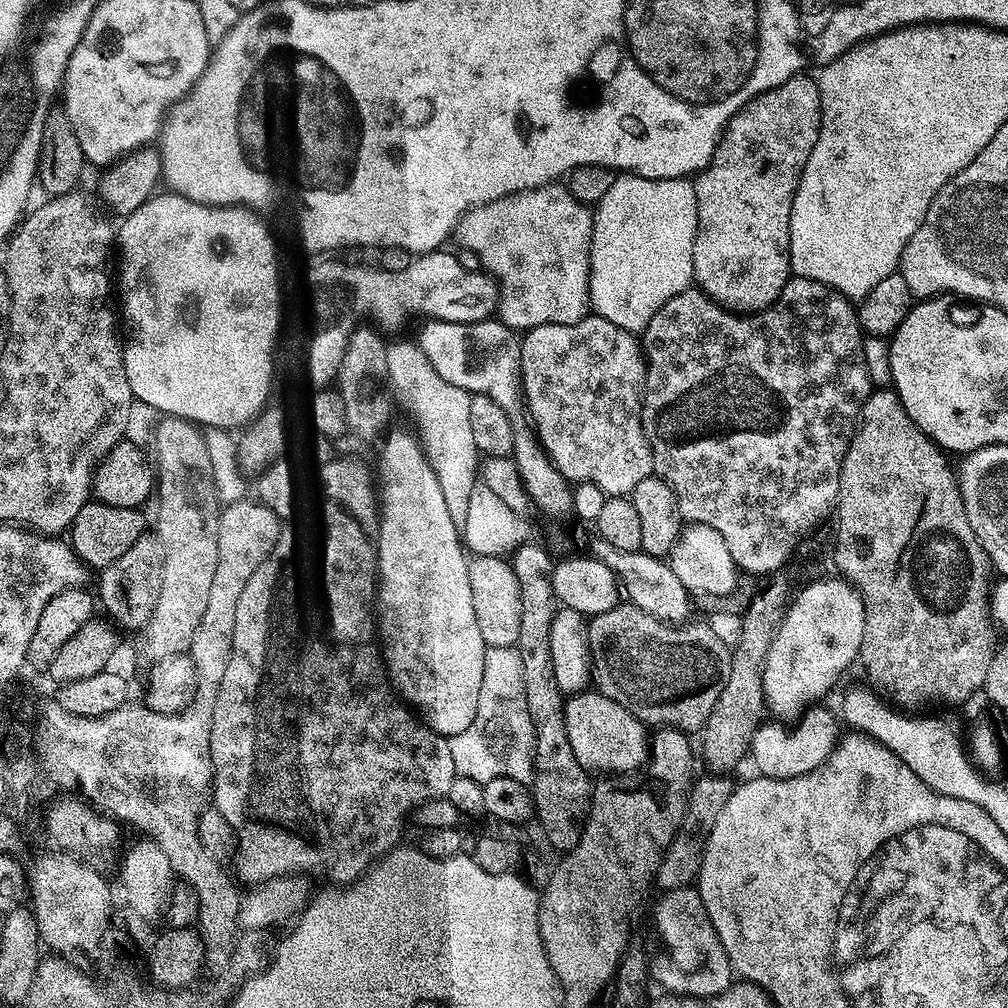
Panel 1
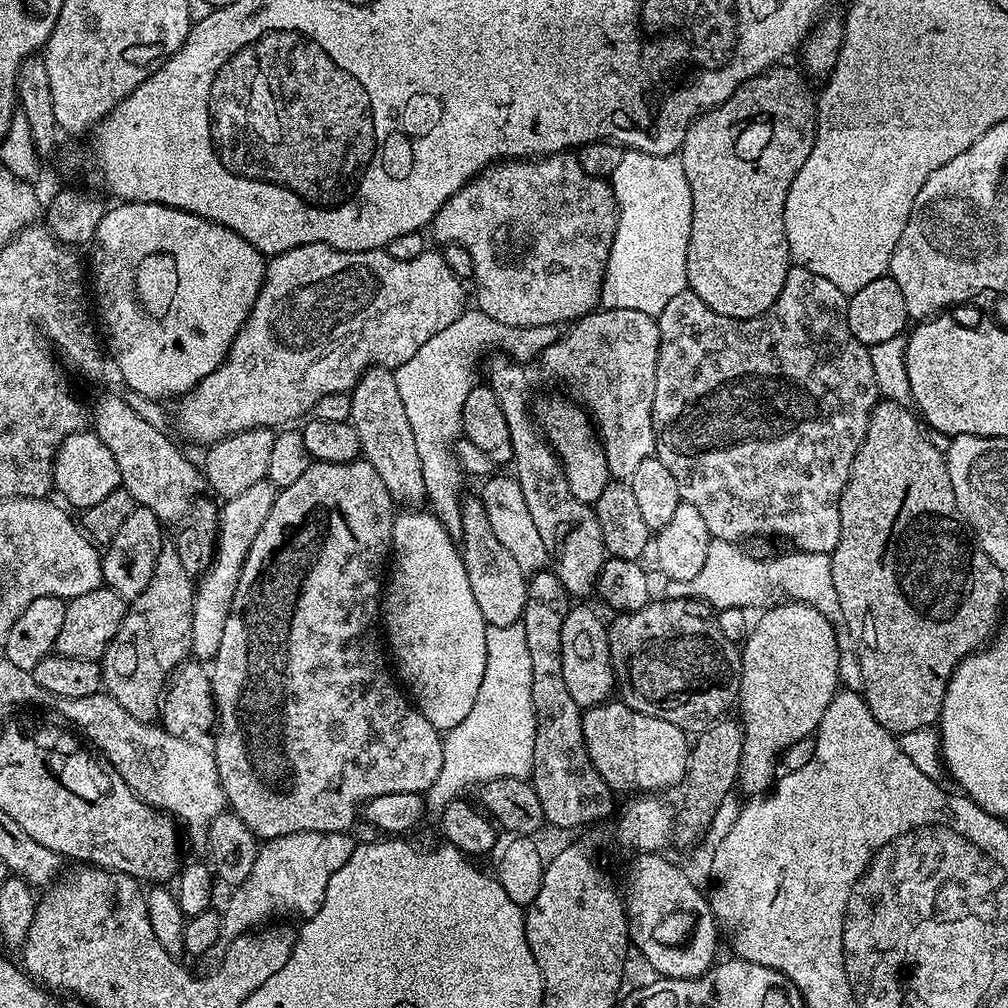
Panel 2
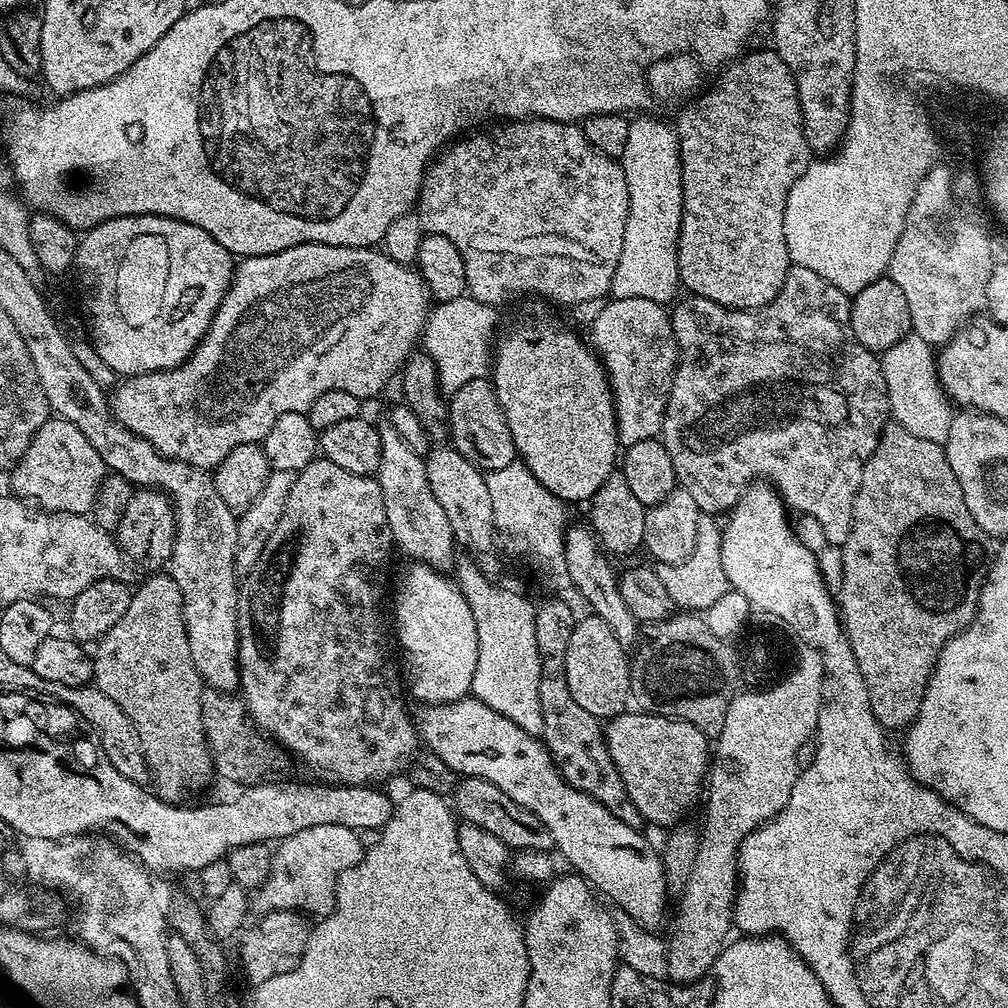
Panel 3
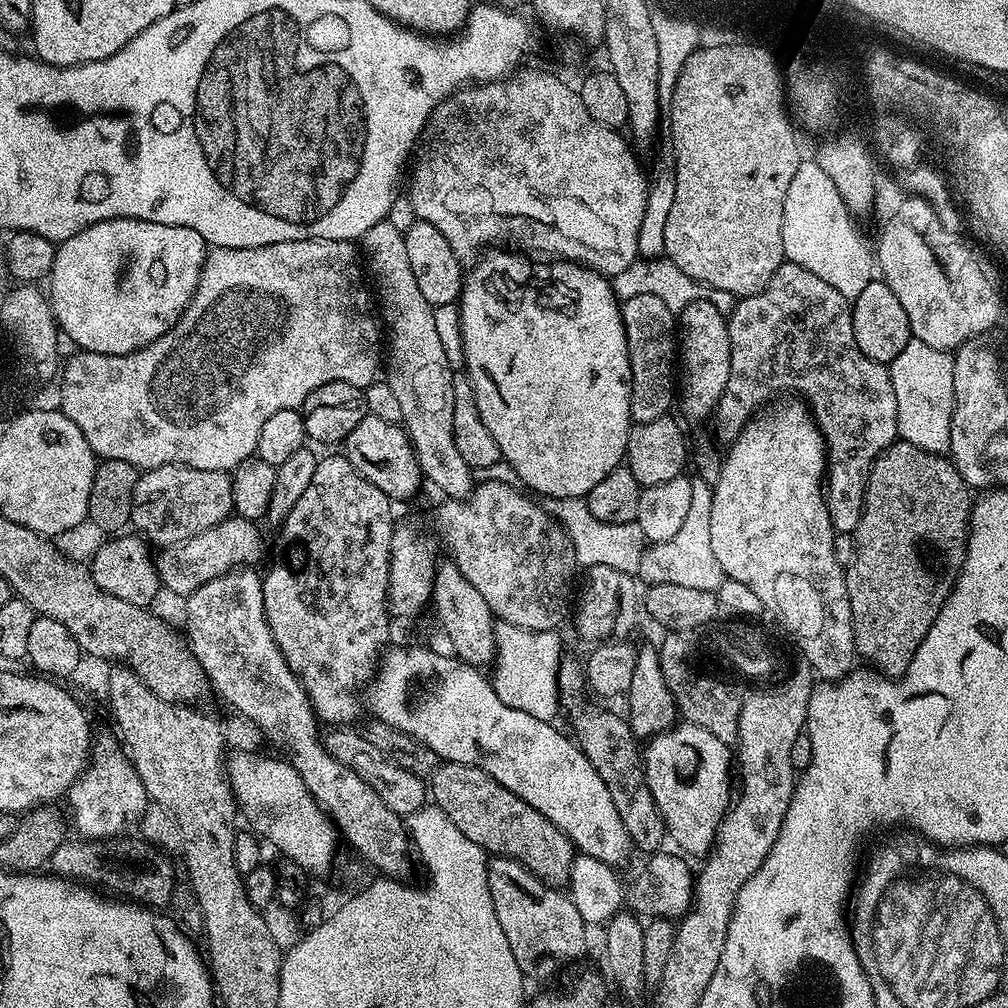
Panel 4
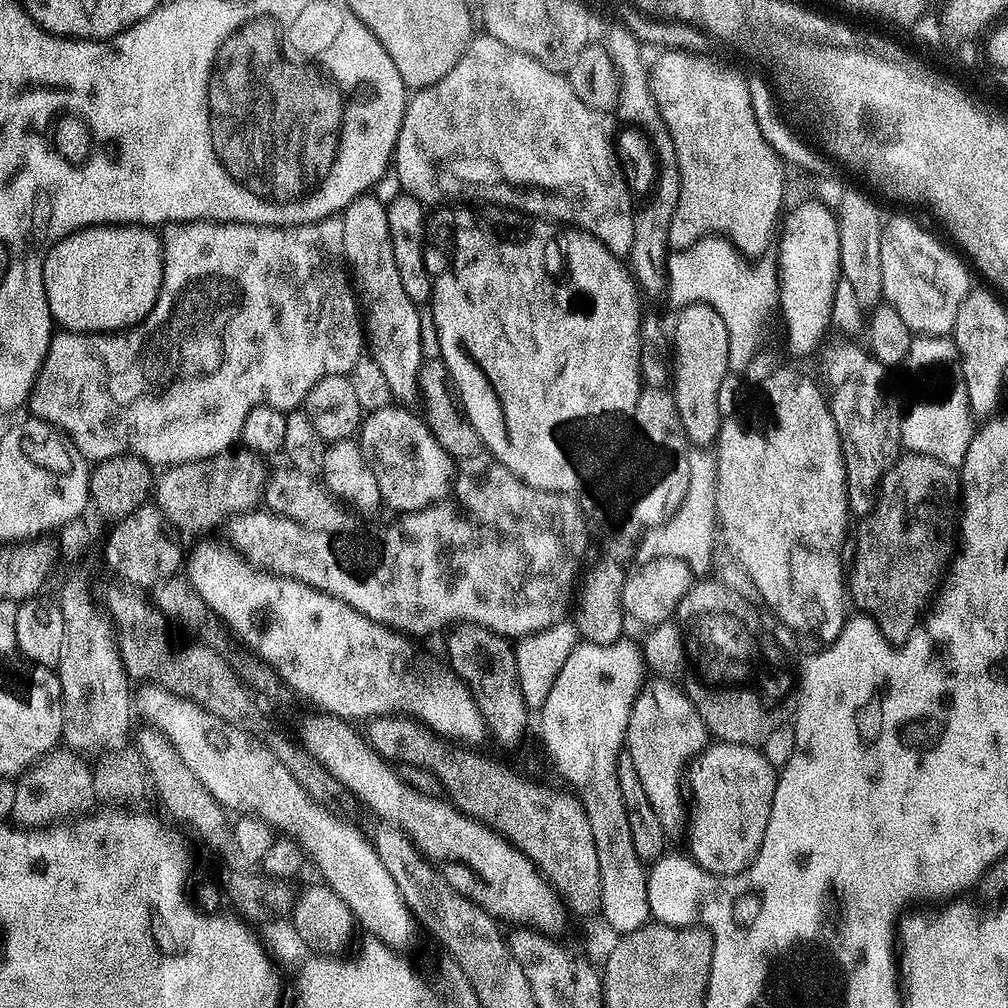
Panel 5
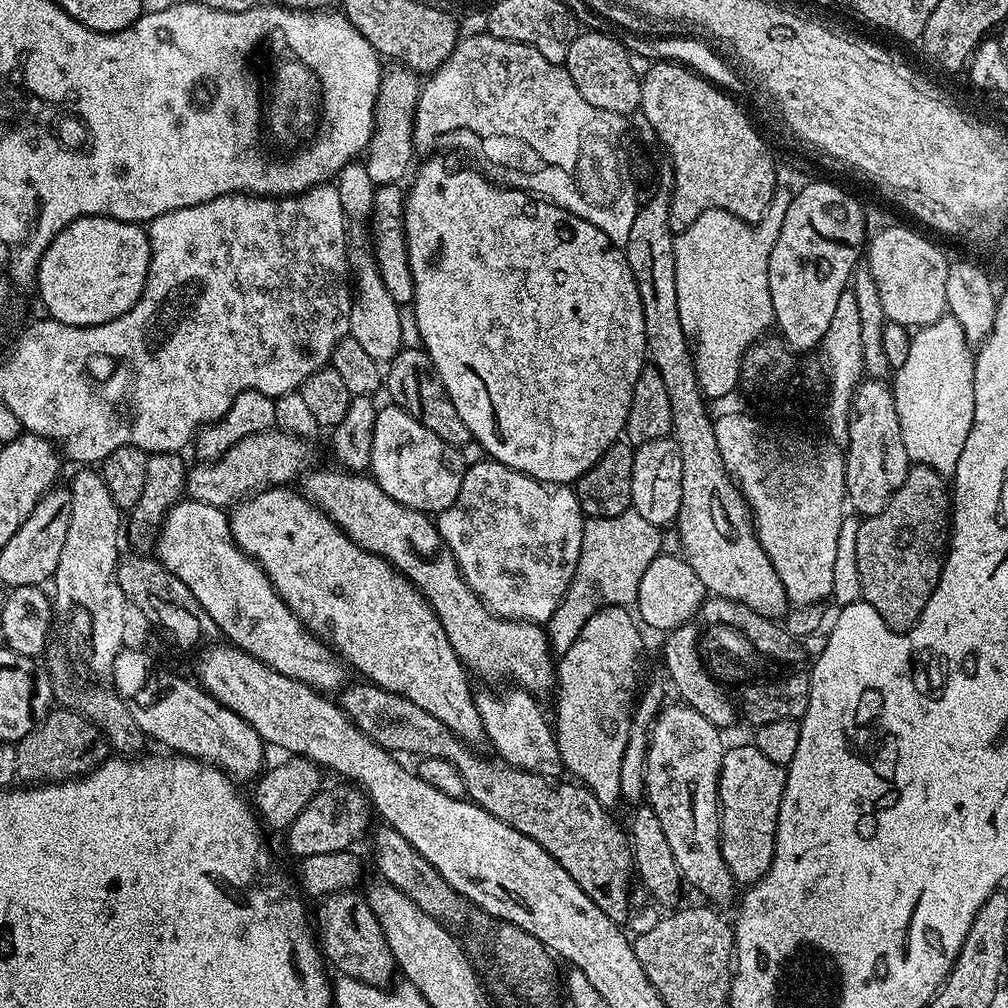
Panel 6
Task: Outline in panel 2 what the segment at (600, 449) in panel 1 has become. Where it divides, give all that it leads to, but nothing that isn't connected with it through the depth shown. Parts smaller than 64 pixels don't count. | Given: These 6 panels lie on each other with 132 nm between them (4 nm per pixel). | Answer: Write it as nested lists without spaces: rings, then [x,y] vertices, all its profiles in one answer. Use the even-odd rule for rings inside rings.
[[[604,308],[590,312],[575,321],[558,342],[546,346],[538,357],[545,370],[561,380],[590,413],[604,445],[609,473],[617,480],[627,481],[656,451],[652,425],[660,349],[656,321],[657,317],[642,314],[642,310]]]

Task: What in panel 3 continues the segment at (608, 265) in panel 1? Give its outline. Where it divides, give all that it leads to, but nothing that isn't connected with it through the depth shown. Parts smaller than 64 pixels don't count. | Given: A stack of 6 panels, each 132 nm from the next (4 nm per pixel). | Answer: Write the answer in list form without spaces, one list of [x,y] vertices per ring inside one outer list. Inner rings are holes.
[[[640,114],[629,123],[626,150],[622,150],[618,158],[620,169],[626,174],[630,210],[611,295],[615,298],[650,298],[650,302],[667,305],[677,299],[676,291],[682,288],[676,247],[682,226],[684,195],[680,137],[671,123],[656,119],[660,118]]]

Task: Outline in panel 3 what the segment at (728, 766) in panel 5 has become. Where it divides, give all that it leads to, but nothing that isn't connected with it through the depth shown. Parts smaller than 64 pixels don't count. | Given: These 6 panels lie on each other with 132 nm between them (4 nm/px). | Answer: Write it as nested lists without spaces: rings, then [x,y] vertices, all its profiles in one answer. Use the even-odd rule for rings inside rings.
[[[625,710],[607,721],[604,741],[608,744],[610,758],[614,758],[614,766],[618,766],[618,774],[622,774],[622,782],[626,782],[630,802],[638,806],[649,825],[671,829],[687,817],[684,815],[695,806],[699,796],[701,799],[710,771],[710,740],[703,732],[690,726],[690,722],[673,720],[671,716],[653,716],[643,710]]]

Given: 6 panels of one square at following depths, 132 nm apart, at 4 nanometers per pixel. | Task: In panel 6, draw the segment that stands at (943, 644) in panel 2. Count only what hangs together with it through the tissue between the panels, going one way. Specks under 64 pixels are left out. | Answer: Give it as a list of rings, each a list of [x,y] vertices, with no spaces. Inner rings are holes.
[[[924,464],[909,467],[906,482],[890,498],[890,502],[878,514],[866,516],[858,526],[858,578],[860,594],[863,600],[870,602],[878,610],[878,618],[895,632],[909,632],[918,622],[926,602],[938,586],[938,578],[944,569],[944,557],[950,539],[950,517],[952,515],[952,497],[950,484],[940,473]]]

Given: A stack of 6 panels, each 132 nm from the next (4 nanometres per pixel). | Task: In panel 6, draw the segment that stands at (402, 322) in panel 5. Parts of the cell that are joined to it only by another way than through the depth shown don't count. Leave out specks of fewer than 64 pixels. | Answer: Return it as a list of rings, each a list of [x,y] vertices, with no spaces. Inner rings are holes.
[[[353,162],[341,170],[335,181],[338,194],[342,198],[342,210],[345,217],[352,223],[348,226],[348,242],[352,249],[348,253],[348,267],[351,279],[354,281],[354,295],[352,309],[348,315],[348,331],[370,354],[370,358],[377,362],[391,362],[398,355],[403,345],[402,322],[400,321],[400,307],[394,302],[390,290],[386,290],[384,279],[380,273],[380,267],[376,265],[376,253],[370,250],[364,243],[369,243],[370,236],[364,233],[360,224],[355,220],[364,220],[374,212],[374,185],[367,174],[367,166],[364,162]]]

